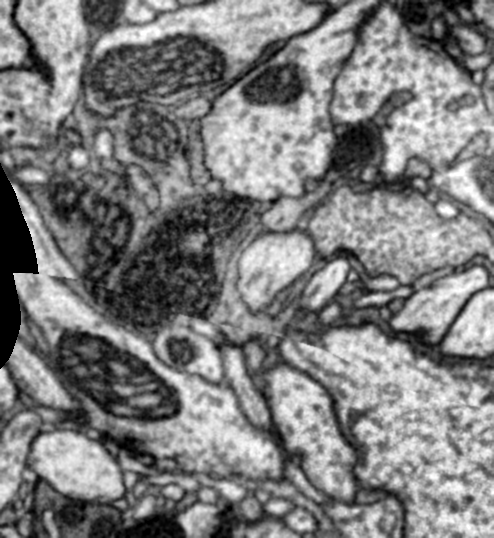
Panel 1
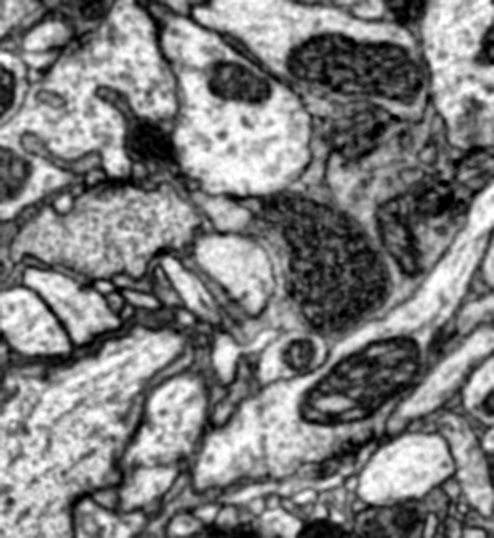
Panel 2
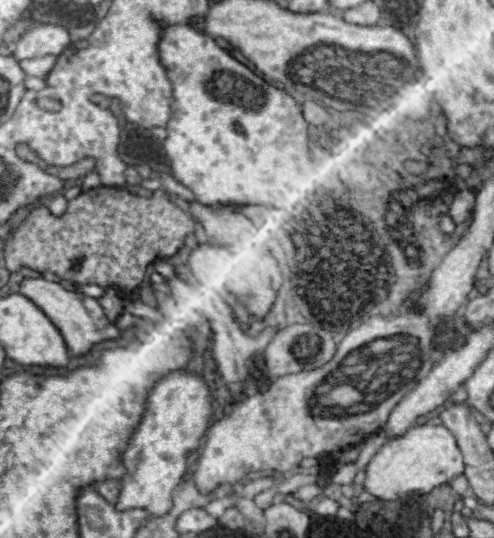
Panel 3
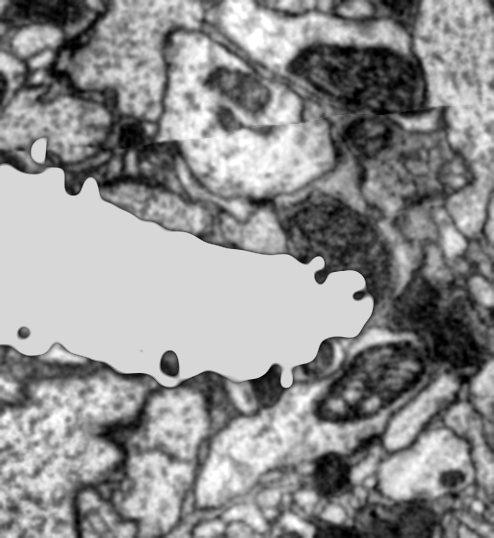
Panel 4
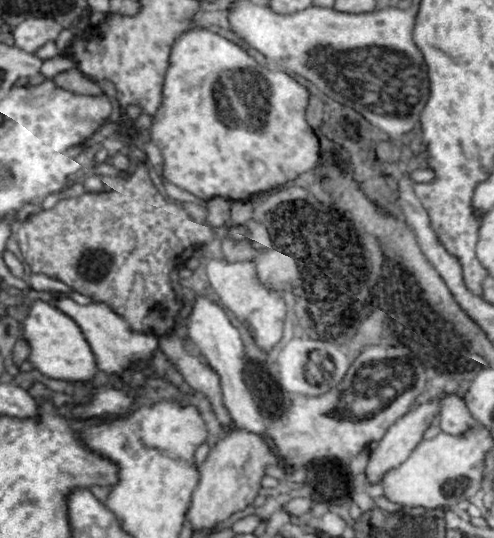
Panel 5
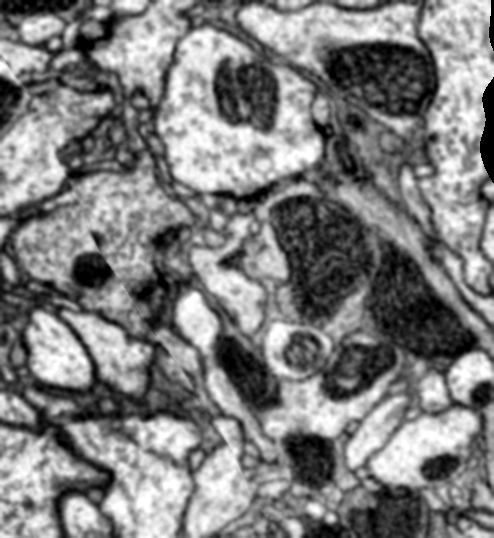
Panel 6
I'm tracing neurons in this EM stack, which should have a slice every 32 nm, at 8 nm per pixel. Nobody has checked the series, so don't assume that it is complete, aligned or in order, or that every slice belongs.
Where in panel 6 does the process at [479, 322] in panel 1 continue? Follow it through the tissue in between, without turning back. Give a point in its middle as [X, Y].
[55, 356]

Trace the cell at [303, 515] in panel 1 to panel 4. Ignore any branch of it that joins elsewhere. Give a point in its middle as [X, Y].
[210, 530]

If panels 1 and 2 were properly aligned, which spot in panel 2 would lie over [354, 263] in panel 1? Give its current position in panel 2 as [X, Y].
[154, 260]

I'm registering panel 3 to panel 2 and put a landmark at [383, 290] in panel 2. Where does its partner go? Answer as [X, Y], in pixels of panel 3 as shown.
[389, 284]

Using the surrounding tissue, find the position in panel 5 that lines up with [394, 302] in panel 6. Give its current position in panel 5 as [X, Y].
[390, 307]

